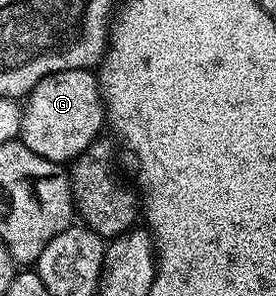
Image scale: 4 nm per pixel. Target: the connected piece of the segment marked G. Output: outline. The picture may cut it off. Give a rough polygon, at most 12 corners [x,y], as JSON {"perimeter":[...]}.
{"perimeter":[[93,69],[44,76],[20,141],[66,164],[103,133]]}

